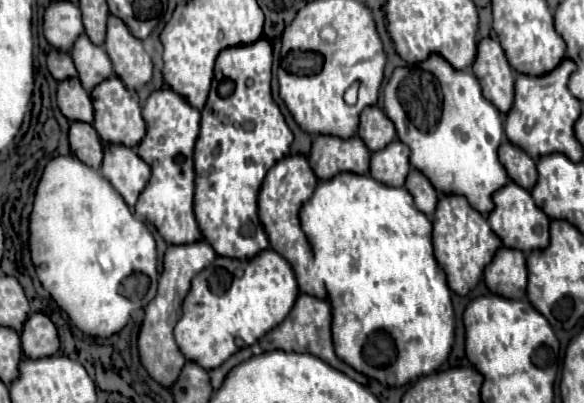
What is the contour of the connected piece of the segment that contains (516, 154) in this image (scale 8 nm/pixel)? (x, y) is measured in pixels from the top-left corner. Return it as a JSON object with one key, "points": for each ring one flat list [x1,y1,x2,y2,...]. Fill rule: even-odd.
{"points":[[503,141,499,147,499,159,505,165,509,177,517,185,521,185,527,191,531,191,535,187,537,167,535,167,535,161,527,153,523,153,523,149,511,145,509,141]]}

